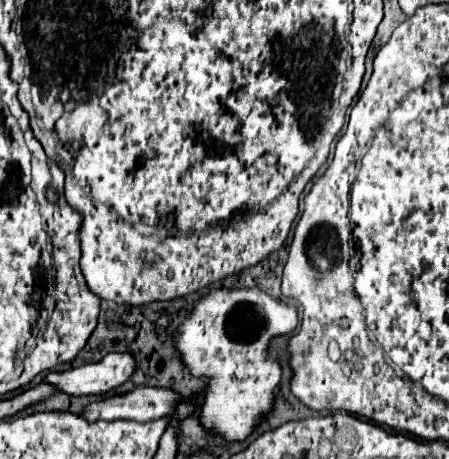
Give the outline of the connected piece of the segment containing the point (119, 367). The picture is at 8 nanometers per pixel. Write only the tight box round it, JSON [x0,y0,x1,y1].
[45,352,137,396]

